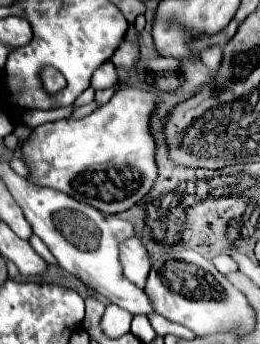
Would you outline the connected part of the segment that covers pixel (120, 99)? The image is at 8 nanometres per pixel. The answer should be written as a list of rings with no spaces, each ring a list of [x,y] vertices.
[[[127,86],[115,92],[107,104],[99,106],[85,118],[79,120],[67,118],[37,126],[23,146],[23,160],[31,170],[29,178],[39,186],[49,186],[59,192],[65,192],[67,196],[73,196],[79,202],[87,202],[105,214],[117,214],[129,210],[143,196],[147,196],[147,192],[153,188],[157,180],[157,160],[155,160],[157,142],[151,132],[151,114],[155,112],[157,104],[159,96],[153,94],[151,90],[143,90],[139,86]]]

